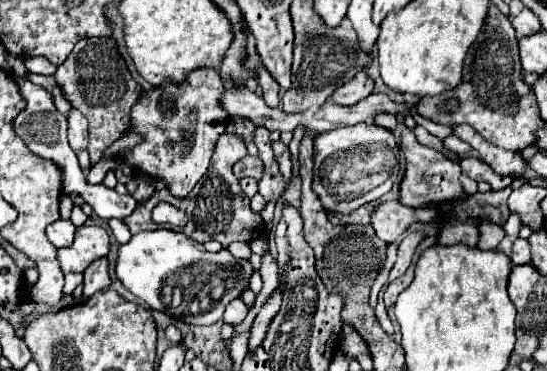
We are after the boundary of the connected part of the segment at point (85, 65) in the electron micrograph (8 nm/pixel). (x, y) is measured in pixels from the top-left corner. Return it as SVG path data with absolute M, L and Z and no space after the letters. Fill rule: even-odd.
M108 36L80 40L66 58L66 62L58 66L54 78L60 84L66 100L86 116L90 162L100 162L102 152L128 128L130 108L140 98L142 88L130 76L126 62L116 48L116 42Z

